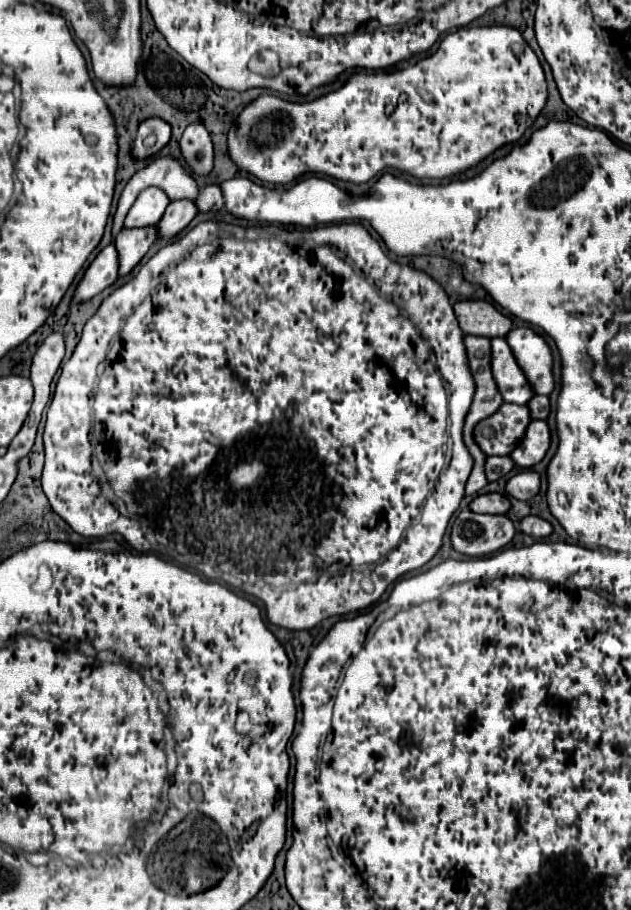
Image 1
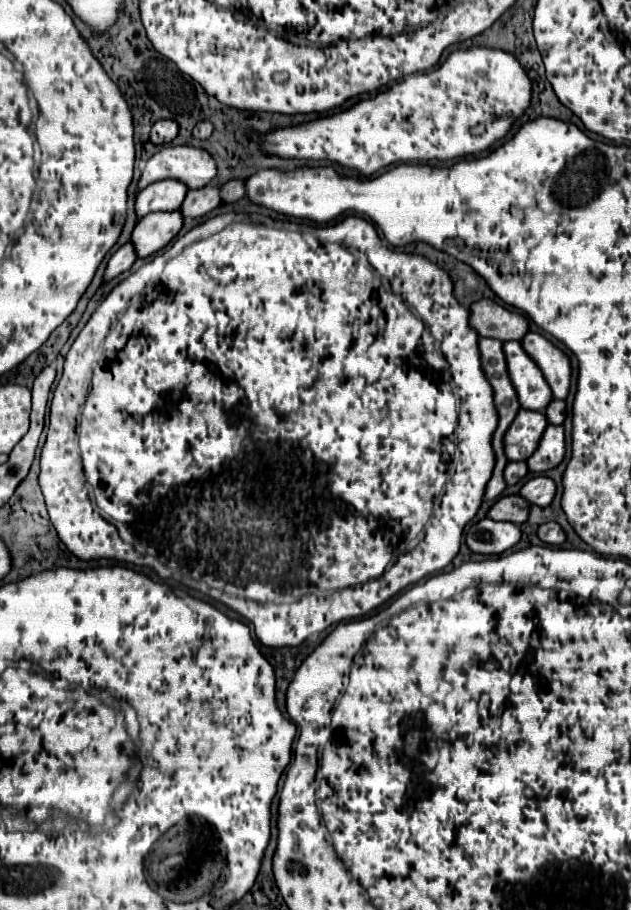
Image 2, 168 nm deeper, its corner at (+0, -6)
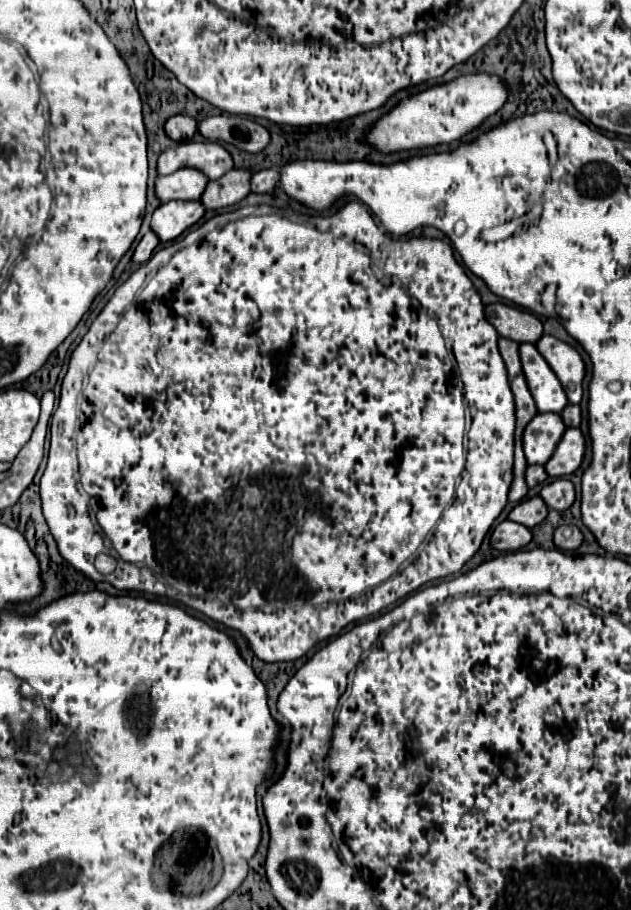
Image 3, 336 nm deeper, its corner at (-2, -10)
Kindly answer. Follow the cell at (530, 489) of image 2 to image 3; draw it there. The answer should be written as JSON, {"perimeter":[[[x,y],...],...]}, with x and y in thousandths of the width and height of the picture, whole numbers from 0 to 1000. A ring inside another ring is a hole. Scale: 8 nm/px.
{"perimeter":[[[880,526],[857,537],[857,546],[870,559],[899,562],[911,553],[911,535],[902,526]]]}

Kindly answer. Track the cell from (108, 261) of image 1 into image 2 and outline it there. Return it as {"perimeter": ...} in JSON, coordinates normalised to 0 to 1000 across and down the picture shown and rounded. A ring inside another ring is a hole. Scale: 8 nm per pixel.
{"perimeter":[[[198,267],[195,271],[189,271],[189,274],[176,280],[176,285],[173,285],[170,293],[166,293],[163,309],[176,309],[179,304],[185,304],[185,302],[204,298],[208,291],[214,289],[214,285],[217,285],[217,280],[214,280],[214,274],[211,274],[208,267]]]}

